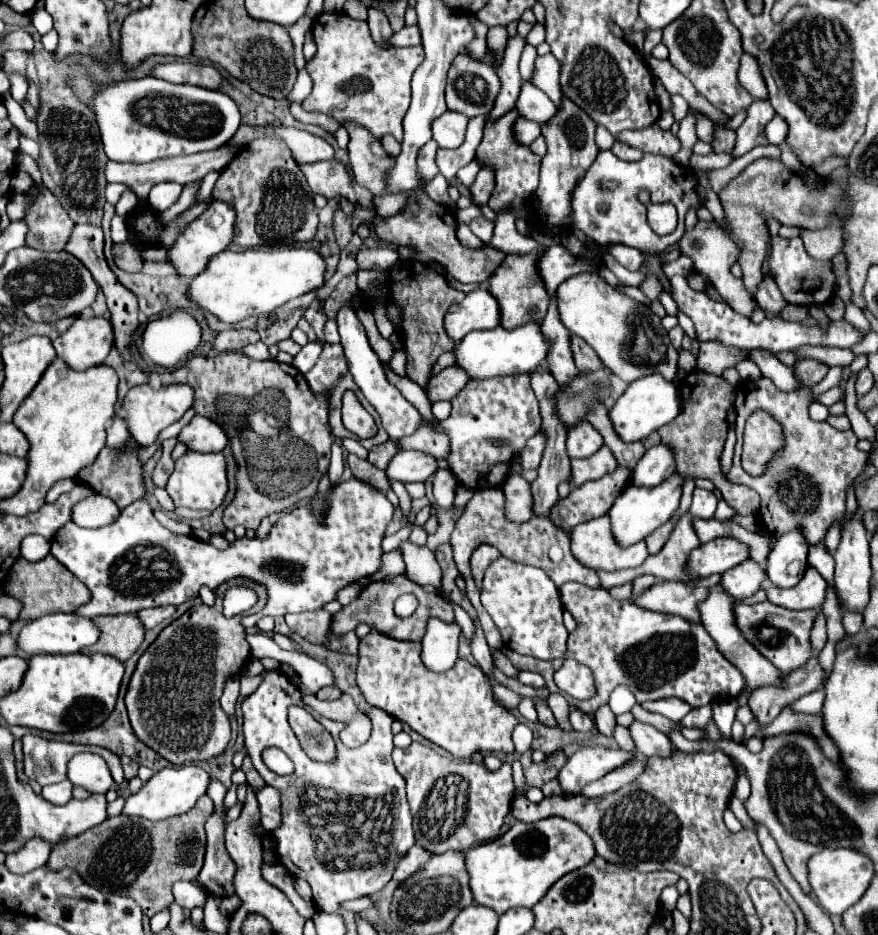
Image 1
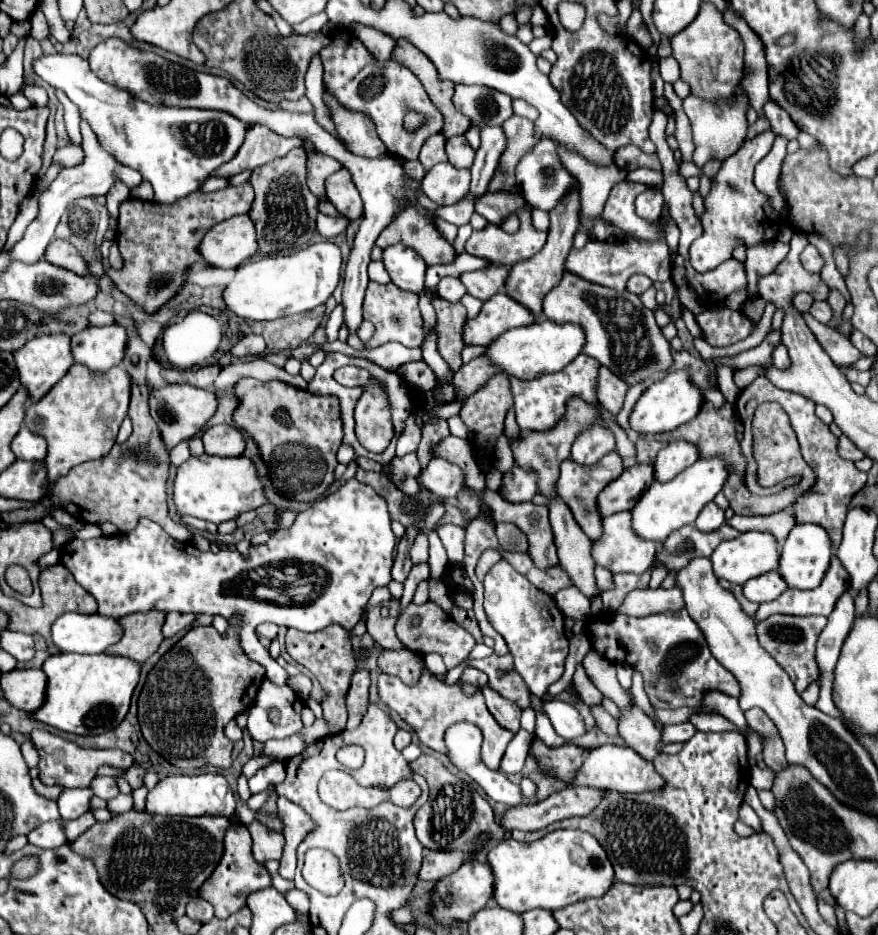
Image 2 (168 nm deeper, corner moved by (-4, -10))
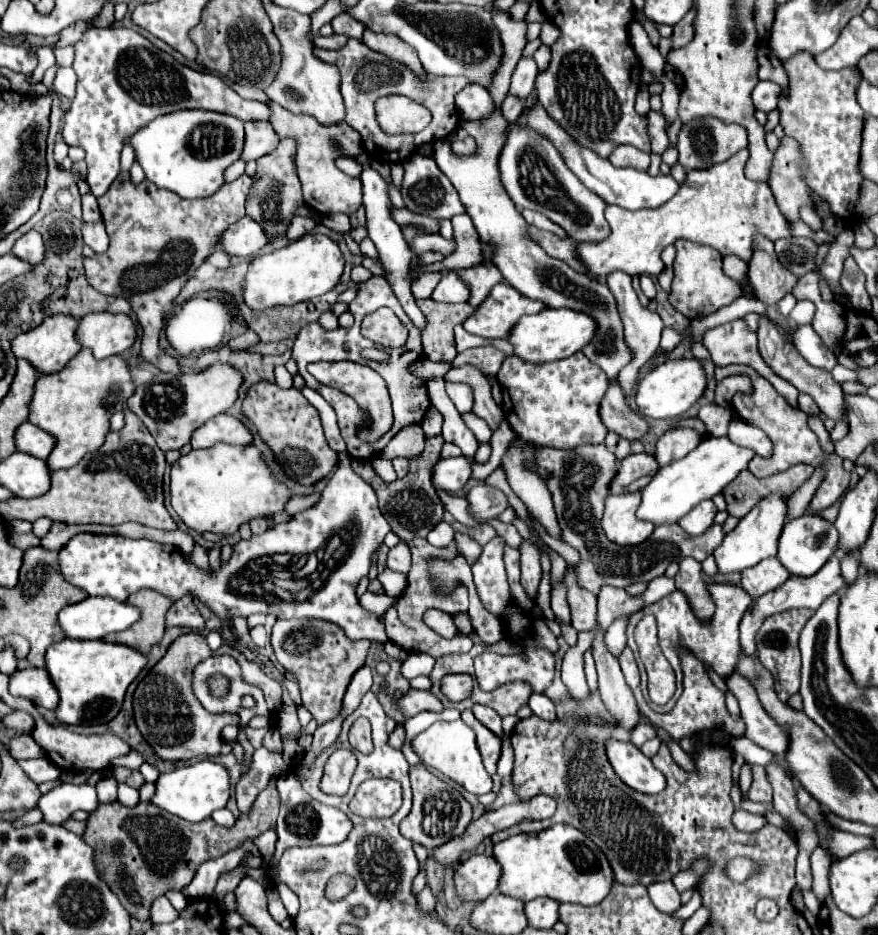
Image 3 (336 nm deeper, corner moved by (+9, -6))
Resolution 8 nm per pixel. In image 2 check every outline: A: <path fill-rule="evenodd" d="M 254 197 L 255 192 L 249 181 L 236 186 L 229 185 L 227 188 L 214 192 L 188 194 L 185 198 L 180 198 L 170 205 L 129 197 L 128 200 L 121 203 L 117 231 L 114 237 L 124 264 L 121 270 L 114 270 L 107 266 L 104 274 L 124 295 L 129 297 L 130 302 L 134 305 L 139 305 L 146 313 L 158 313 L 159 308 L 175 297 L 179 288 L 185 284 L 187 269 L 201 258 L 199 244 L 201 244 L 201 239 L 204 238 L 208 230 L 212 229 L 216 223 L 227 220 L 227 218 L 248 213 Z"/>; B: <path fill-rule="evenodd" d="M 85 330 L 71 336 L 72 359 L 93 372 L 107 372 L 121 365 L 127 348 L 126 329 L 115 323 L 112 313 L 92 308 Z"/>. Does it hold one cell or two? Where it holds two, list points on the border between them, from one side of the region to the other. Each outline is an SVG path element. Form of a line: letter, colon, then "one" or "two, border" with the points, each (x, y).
A: one
B: two, border (114, 323), (100, 326), (87, 327)

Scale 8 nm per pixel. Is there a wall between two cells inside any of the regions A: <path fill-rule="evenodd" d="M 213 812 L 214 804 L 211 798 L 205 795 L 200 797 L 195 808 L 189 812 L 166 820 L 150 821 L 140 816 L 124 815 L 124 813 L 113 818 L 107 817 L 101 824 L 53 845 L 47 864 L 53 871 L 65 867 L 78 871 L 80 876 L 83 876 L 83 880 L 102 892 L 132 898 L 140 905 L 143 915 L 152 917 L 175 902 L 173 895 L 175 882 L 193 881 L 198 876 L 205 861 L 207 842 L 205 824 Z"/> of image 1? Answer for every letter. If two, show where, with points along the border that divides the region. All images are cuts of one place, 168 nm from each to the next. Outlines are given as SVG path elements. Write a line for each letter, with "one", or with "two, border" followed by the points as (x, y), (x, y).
A: one

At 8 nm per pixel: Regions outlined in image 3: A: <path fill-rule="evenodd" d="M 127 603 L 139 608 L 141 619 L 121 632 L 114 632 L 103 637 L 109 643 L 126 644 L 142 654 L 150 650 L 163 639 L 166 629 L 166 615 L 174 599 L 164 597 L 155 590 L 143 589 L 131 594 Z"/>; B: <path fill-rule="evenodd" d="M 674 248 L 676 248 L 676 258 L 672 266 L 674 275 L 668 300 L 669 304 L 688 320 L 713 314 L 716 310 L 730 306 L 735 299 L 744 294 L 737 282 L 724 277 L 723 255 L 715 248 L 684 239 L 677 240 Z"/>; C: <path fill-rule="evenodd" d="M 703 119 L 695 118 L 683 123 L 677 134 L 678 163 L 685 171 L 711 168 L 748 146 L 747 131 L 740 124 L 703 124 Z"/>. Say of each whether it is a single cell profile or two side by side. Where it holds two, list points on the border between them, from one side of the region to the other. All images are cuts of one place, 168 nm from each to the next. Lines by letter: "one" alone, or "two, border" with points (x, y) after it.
A: one
B: one
C: one

